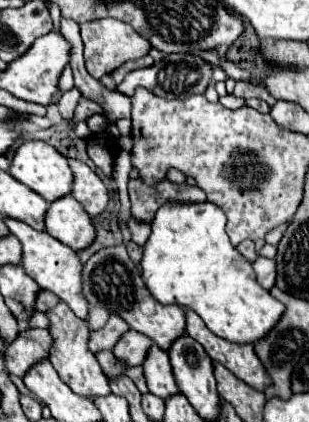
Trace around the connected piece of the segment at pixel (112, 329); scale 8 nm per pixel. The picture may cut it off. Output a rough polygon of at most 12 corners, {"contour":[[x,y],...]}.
{"contour":[[110,315],[102,329],[90,333],[92,353],[112,349],[130,327]]}

